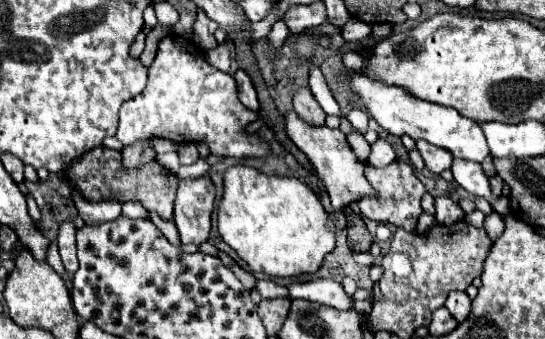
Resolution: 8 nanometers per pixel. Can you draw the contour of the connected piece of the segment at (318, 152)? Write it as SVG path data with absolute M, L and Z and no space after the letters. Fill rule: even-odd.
M294 110L284 114L284 124L286 124L286 134L290 136L290 140L308 156L308 160L316 168L316 174L326 184L326 190L330 194L334 210L342 210L346 204L356 202L360 196L372 196L374 194L372 186L364 178L364 164L352 154L344 134L338 128L334 130L328 126L306 124Z

